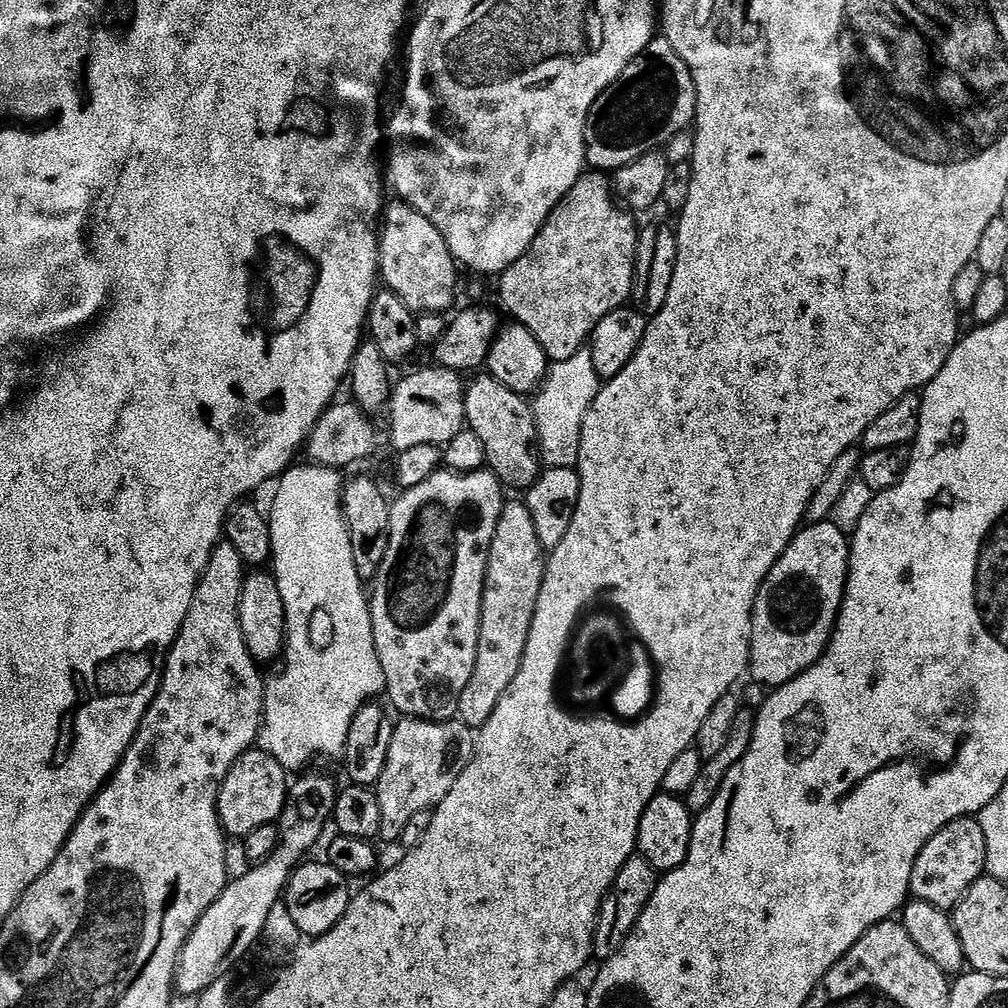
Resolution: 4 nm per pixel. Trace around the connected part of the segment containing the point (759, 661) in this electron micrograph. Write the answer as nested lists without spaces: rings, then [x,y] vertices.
[[[831,522],[801,527],[795,538],[788,543],[788,549],[780,555],[778,562],[764,579],[752,611],[750,676],[758,683],[769,684],[767,687],[772,690],[781,688],[820,661],[832,640],[836,620],[840,617],[840,607],[848,585],[848,559],[851,553],[849,533]]]

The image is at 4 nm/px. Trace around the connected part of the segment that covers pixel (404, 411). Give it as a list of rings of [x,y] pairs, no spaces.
[[[431,367],[406,377],[392,389],[386,417],[388,416],[388,432],[392,435],[392,444],[397,453],[410,450],[410,446],[447,446],[459,432],[465,431],[468,419],[464,401],[465,377],[449,368]]]

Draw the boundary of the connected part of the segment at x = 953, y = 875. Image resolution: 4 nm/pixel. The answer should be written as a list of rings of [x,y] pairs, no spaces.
[[[964,816],[950,822],[926,842],[922,854],[914,862],[911,895],[938,909],[952,910],[960,899],[974,886],[974,882],[985,875],[986,837],[982,834],[979,819]]]

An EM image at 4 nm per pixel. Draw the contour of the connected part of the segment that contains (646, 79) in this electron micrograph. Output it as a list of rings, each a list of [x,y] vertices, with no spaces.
[[[653,39],[647,52],[634,62],[630,62],[630,66],[626,66],[620,79],[593,106],[584,135],[587,167],[592,170],[615,170],[646,154],[661,151],[675,136],[682,134],[682,130],[692,128],[695,118],[696,83],[692,81],[686,62],[682,62],[680,55],[674,49],[667,47],[663,39]]]

